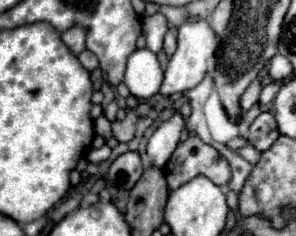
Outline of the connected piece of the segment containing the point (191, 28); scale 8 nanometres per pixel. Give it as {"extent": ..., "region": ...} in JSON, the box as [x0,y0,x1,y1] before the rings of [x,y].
{"extent":[158,18,218,96],"region":[[[186,18],[184,24],[178,28],[178,48],[168,60],[166,76],[164,76],[164,82],[158,90],[158,94],[160,96],[172,96],[176,92],[186,92],[186,90],[194,88],[196,84],[200,84],[204,74],[206,74],[208,58],[216,52],[216,46],[218,46],[216,34],[212,32],[208,18]]]}

